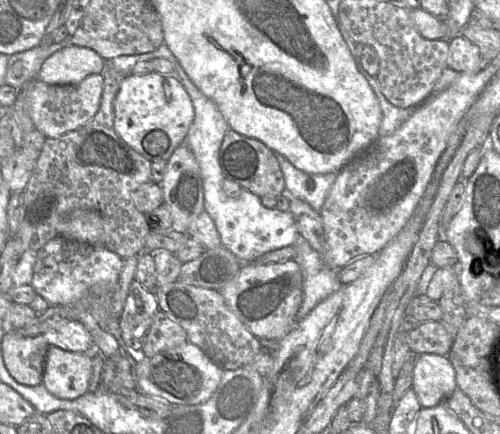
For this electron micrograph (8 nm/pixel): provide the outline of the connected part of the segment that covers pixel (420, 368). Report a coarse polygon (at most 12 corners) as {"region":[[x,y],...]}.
{"region":[[419,354],[411,387],[422,407],[457,388],[447,356]]}

